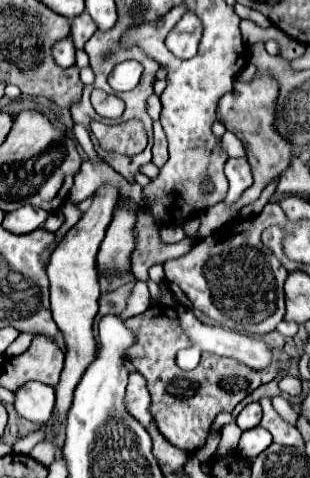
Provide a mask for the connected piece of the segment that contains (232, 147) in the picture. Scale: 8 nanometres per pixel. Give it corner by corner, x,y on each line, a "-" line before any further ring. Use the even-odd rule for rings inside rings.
226,132
222,136
222,148
224,148
224,152
228,156
242,156
242,144
240,144
240,140
234,134
230,134
230,132

